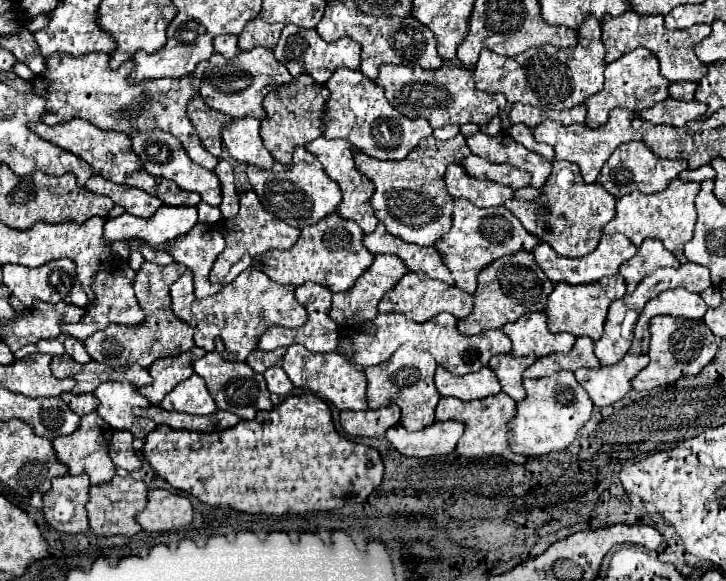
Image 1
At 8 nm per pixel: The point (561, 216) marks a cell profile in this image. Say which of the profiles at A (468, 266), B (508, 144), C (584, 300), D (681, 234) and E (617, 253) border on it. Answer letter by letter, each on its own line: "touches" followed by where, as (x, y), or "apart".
A: touches (521, 223)
B: touches (549, 175)
C: apart
D: touches (612, 218)
E: touches (568, 256)

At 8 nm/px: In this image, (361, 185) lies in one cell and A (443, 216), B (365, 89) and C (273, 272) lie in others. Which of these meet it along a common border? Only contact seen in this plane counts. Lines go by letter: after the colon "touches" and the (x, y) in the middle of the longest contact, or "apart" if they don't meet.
A: touches (370, 181)
B: touches (342, 139)
C: touches (353, 220)

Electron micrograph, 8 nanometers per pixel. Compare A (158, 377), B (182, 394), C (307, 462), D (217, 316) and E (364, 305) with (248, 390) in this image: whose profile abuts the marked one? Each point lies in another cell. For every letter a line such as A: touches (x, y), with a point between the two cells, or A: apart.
A: touches (194, 360)
B: touches (207, 389)
C: touches (256, 414)
D: touches (223, 351)
E: apart

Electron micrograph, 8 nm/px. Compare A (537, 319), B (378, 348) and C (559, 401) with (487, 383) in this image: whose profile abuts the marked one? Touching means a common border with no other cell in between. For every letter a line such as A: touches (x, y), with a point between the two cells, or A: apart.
A: apart
B: touches (460, 375)
C: apart

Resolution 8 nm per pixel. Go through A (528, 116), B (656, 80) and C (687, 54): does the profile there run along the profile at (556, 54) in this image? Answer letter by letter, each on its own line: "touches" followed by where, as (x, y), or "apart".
A: touches (529, 104)
B: touches (603, 85)
C: touches (602, 42)

